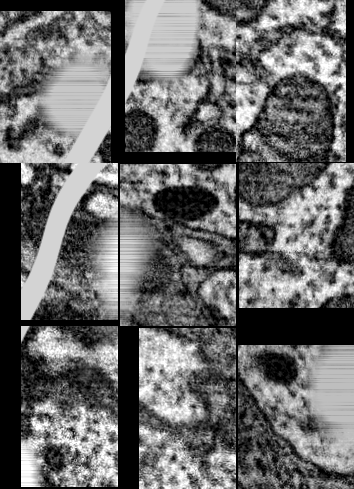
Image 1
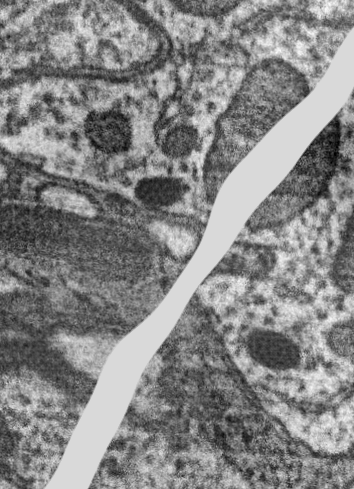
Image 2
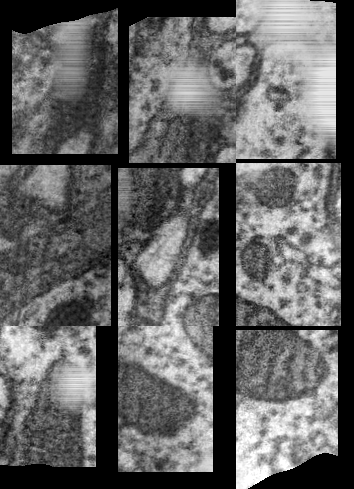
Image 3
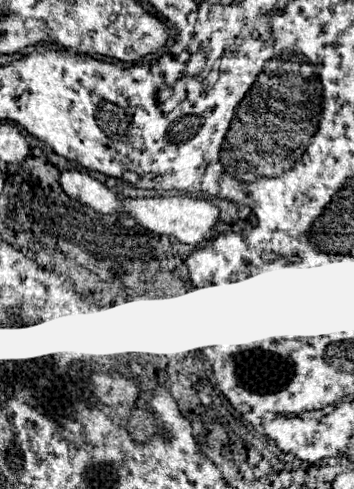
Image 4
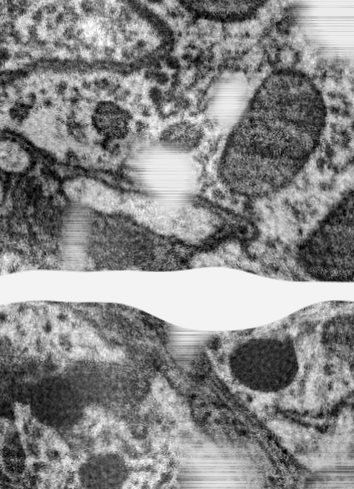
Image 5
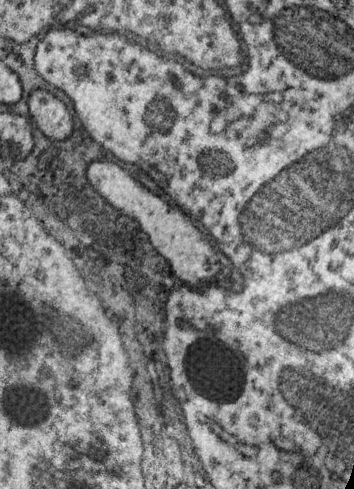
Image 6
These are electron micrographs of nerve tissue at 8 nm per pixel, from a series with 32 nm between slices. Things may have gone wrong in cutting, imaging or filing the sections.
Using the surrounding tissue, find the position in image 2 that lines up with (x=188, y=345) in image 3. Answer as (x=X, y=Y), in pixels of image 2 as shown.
(x=307, y=214)

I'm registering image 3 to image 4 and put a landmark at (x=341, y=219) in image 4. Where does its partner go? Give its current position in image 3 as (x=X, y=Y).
(x=142, y=392)

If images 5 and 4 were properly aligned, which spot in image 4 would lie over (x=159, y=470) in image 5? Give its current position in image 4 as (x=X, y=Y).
(x=159, y=483)

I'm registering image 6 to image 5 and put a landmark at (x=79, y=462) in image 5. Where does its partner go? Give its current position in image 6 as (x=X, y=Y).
(x=8, y=383)

